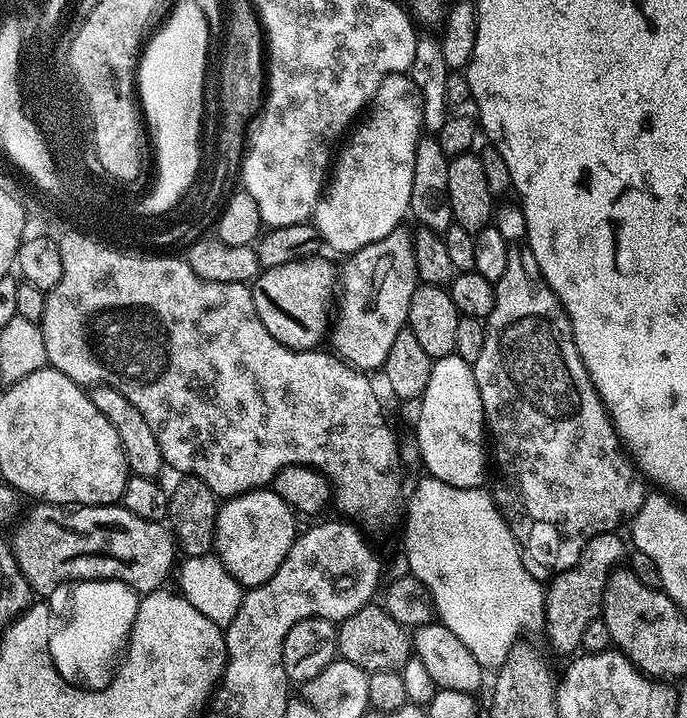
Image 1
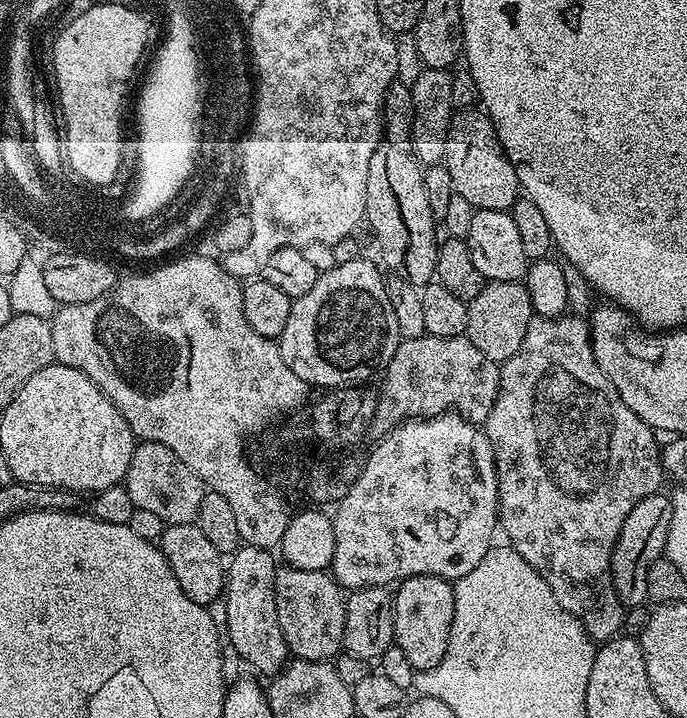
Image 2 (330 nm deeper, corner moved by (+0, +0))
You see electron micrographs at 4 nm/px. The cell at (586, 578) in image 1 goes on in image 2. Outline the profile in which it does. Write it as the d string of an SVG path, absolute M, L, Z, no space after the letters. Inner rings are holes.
M657 494L642 498L642 502L638 502L638 506L634 506L630 514L626 514L626 522L622 522L622 530L612 551L612 581L616 597L621 604L631 606L648 600L647 571L652 563L664 556L664 543L670 526L671 513L671 499L667 495Z

